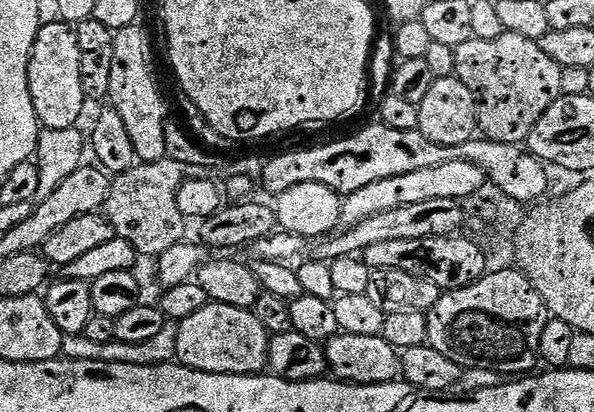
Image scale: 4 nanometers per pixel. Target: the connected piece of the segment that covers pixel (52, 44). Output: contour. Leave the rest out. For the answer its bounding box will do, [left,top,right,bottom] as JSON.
[29,20,87,129]

